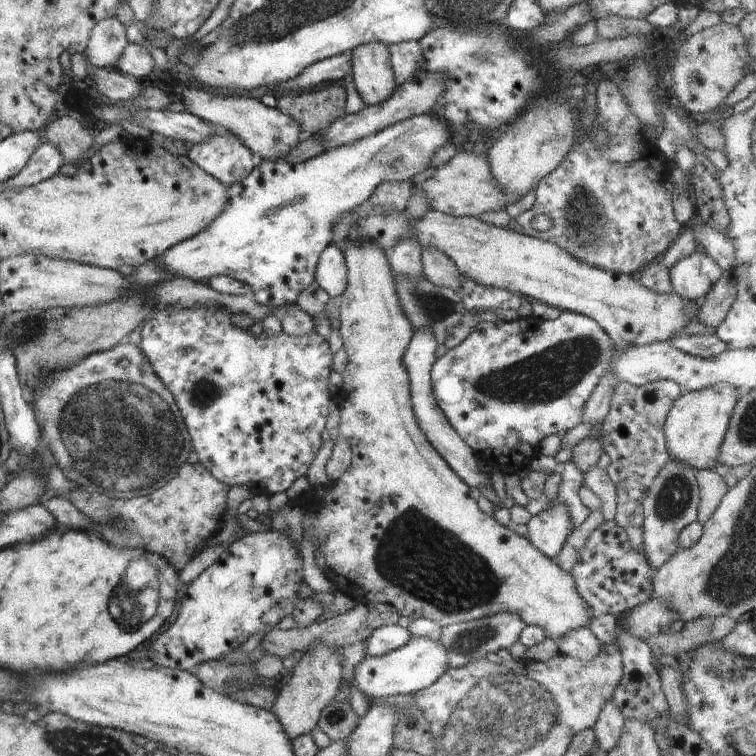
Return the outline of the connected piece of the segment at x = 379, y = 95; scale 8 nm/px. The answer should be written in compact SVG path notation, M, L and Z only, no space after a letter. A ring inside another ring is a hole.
M382 42L362 44L349 51L352 80L367 106L382 104L394 92L396 81L389 47Z

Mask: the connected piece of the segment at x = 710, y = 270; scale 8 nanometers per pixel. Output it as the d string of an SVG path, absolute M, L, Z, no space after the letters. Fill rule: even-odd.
M701 249L677 260L669 270L673 290L690 302L703 300L721 274L718 264Z

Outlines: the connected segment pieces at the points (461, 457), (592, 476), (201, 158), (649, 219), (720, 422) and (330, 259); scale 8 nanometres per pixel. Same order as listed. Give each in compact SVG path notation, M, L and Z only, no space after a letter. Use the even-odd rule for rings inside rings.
M420 328L413 330L413 336L410 344L403 356L403 362L408 370L410 378L410 400L414 414L416 416L420 430L428 438L432 446L440 453L440 456L448 463L448 466L458 475L458 478L467 484L471 491L478 493L482 485L489 485L490 474L482 472L478 462L480 458L476 457L468 444L458 436L458 433L448 422L441 408L437 404L434 393L432 392L431 368L437 359L434 353L438 346L434 334L430 328Z
M594 466L588 472L583 473L582 484L590 488L600 498L600 502L602 502L600 510L605 520L608 522L615 520L617 492L607 472L598 466Z
M215 127L210 140L191 146L187 157L222 184L242 182L255 167L252 151L229 130Z
M604 80L600 82L600 84L596 87L596 117L594 122L592 123L592 127L590 129L590 133L584 132L582 123L580 121L580 117L583 116L584 112L586 112L586 104L582 101L579 102L576 107L576 112L578 112L578 124L576 124L576 132L574 132L574 144L572 144L572 148L570 148L570 152L566 155L566 158L562 160L560 166L556 167L556 170L553 170L548 176L545 176L540 180L540 184L536 186L534 189L536 201L532 208L529 211L521 213L515 218L518 226L522 228L522 232L529 237L539 238L545 241L550 241L556 244L556 246L560 246L562 250L566 250L570 256L574 256L580 260L580 262L584 262L584 264L588 264L588 266L594 266L594 268L602 268L602 270L608 270L608 272L616 272L616 274L626 274L626 276L635 276L637 277L641 270L648 264L655 261L661 260L664 256L664 253L668 250L668 247L677 240L678 236L680 236L681 231L684 229L684 226L676 220L674 216L674 209L672 204L672 193L664 188L664 182L661 182L660 176L662 172L664 172L664 167L666 166L668 160L665 156L658 150L655 142L649 141L645 139L645 132L642 130L642 126L640 122L638 122L638 118L634 116L634 112L630 110L630 106L628 106L628 102L626 102L626 98L622 96L622 92L620 92L619 87L616 86L610 80ZM601 127L604 132L607 134L609 141L606 145L598 145L595 139L596 133L593 132L593 128ZM544 214L548 216L552 220L552 227L547 231L538 231L530 225L530 222L534 219L536 215Z
M720 383L702 390L682 393L673 402L665 420L664 432L669 455L695 469L715 470L729 420L736 406L737 388Z
M329 244L320 254L315 281L329 294L339 299L348 284L348 270L343 251Z

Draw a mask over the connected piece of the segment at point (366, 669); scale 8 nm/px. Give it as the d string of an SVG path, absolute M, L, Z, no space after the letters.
M411 636L402 648L380 656L366 657L354 670L352 679L371 703L397 694L415 694L434 684L448 670L448 654L440 640Z

